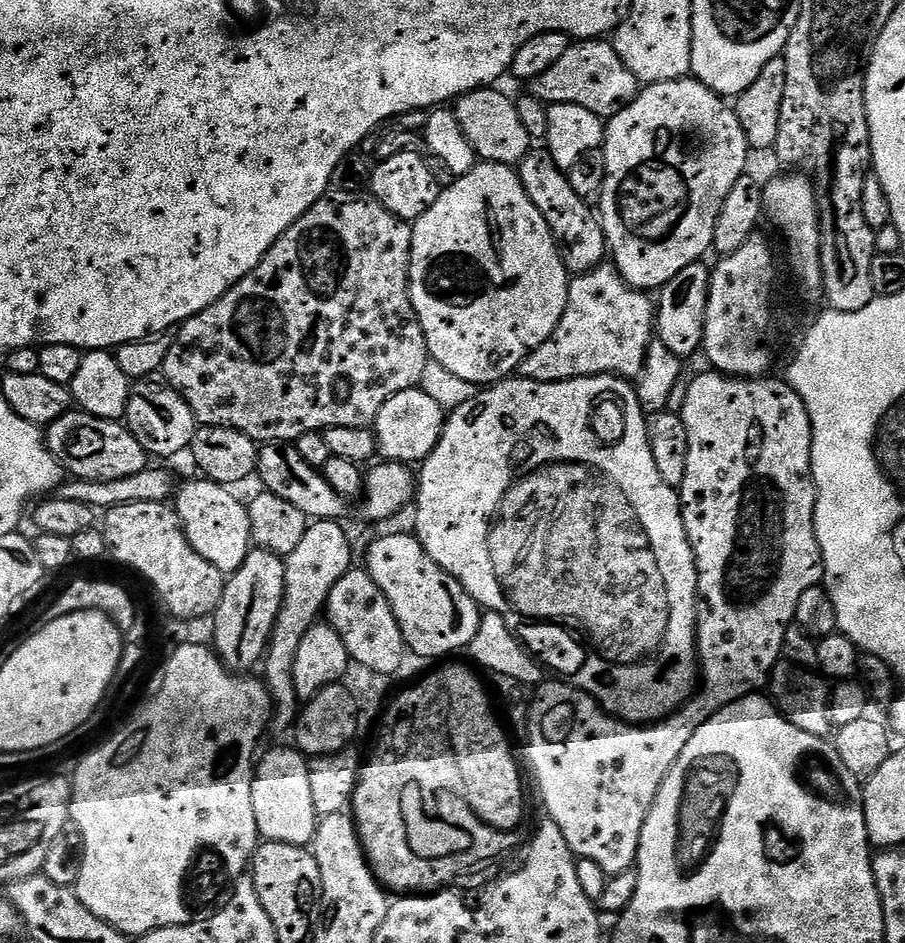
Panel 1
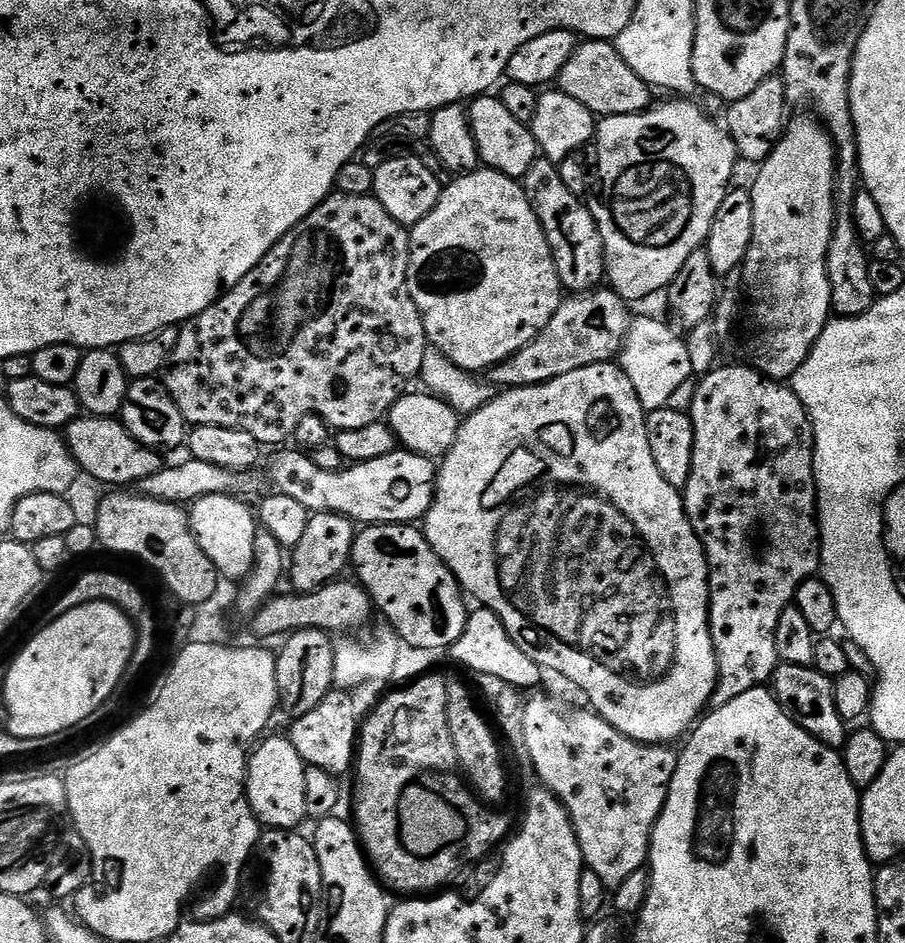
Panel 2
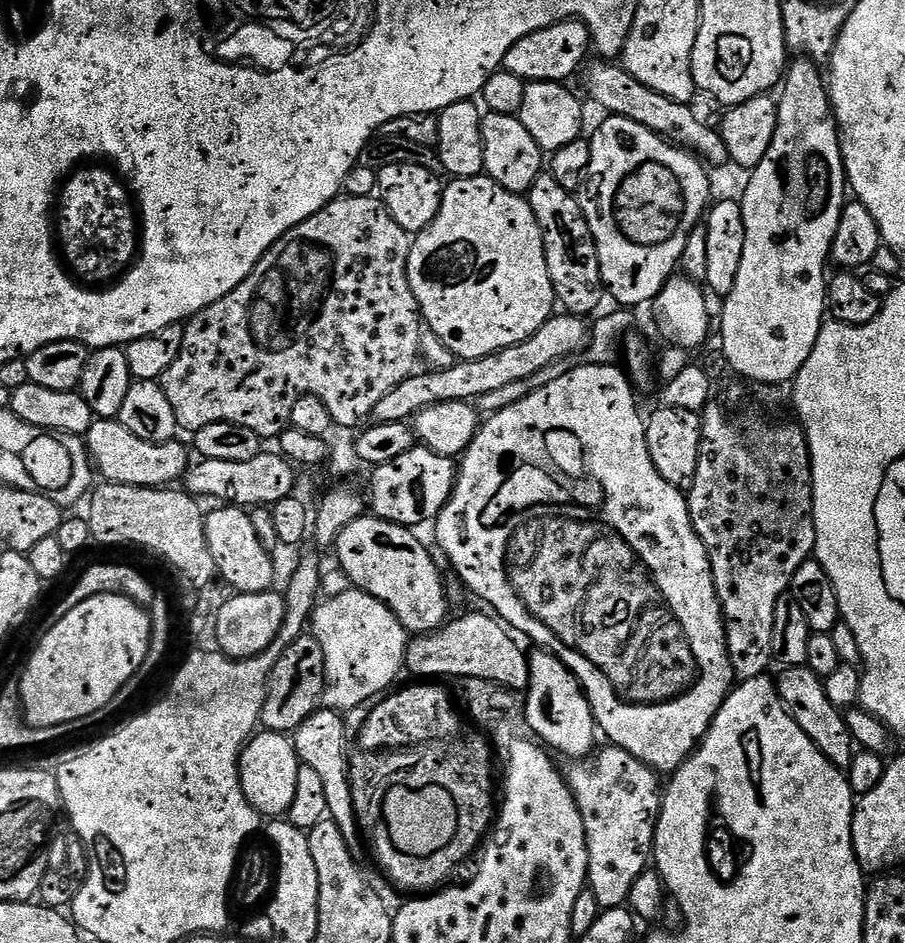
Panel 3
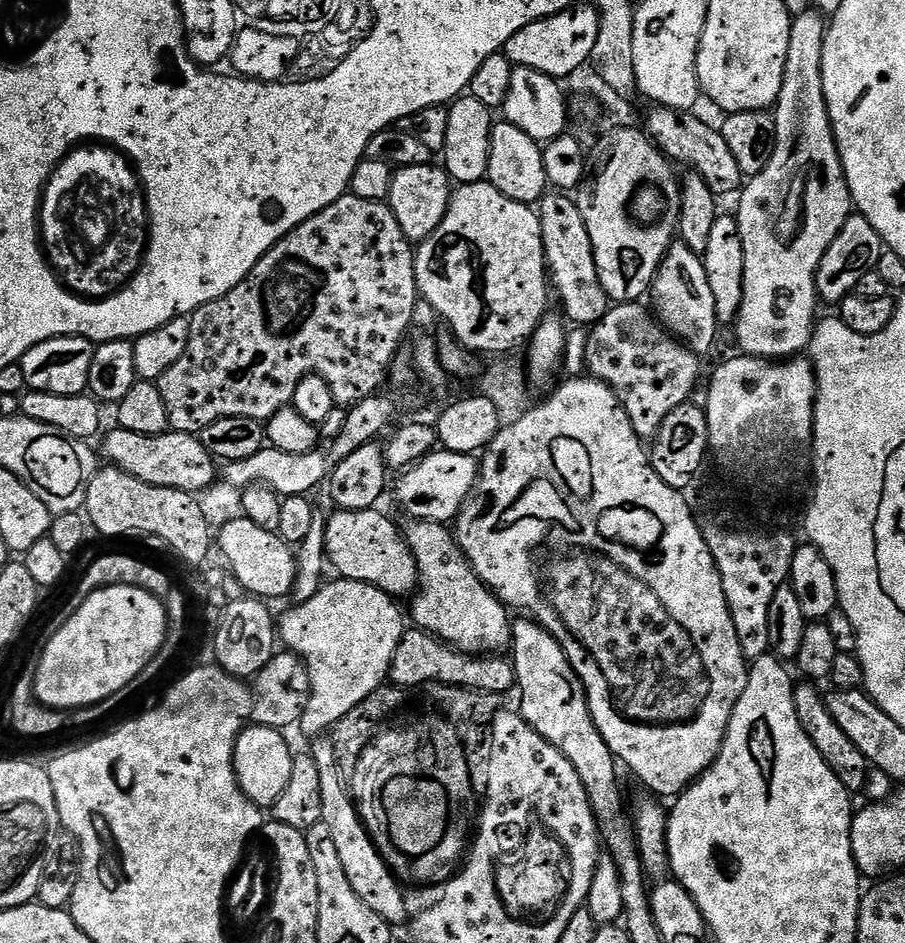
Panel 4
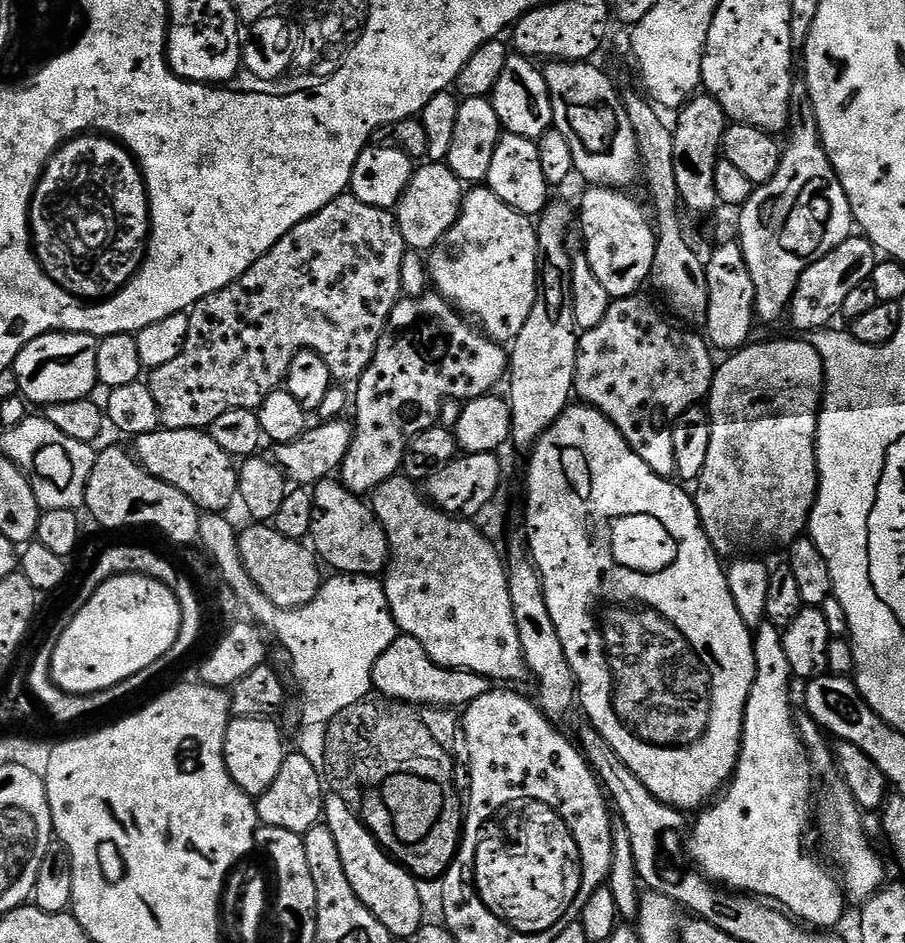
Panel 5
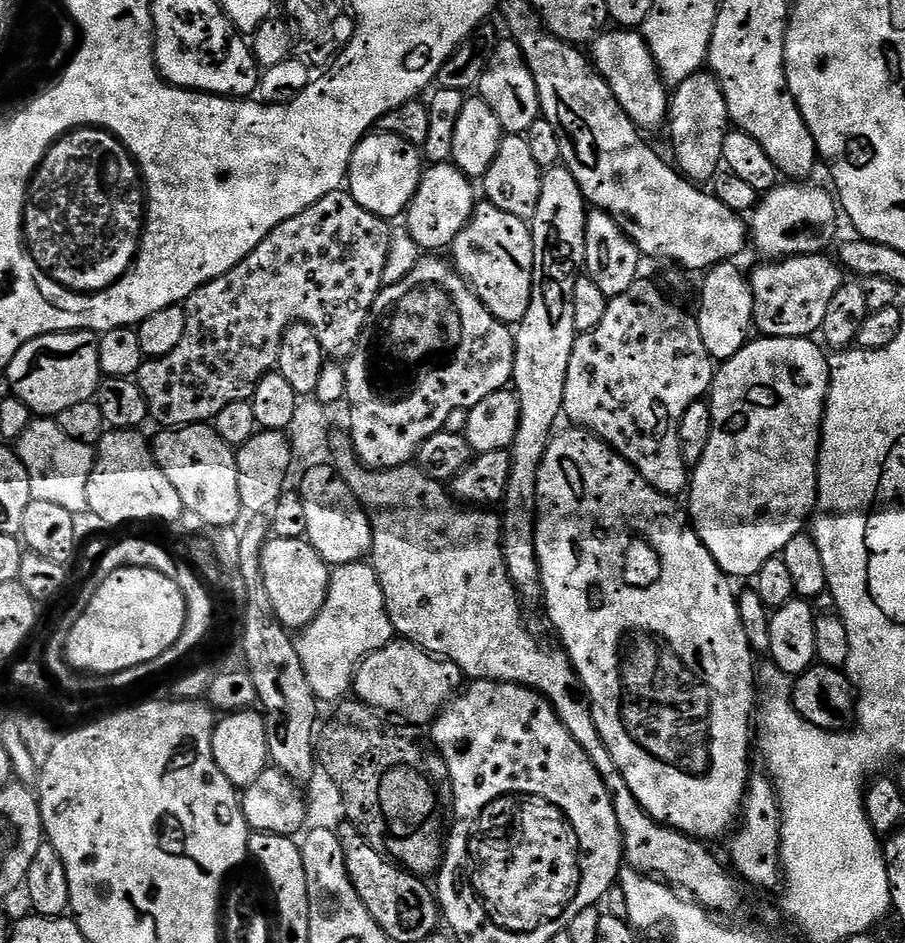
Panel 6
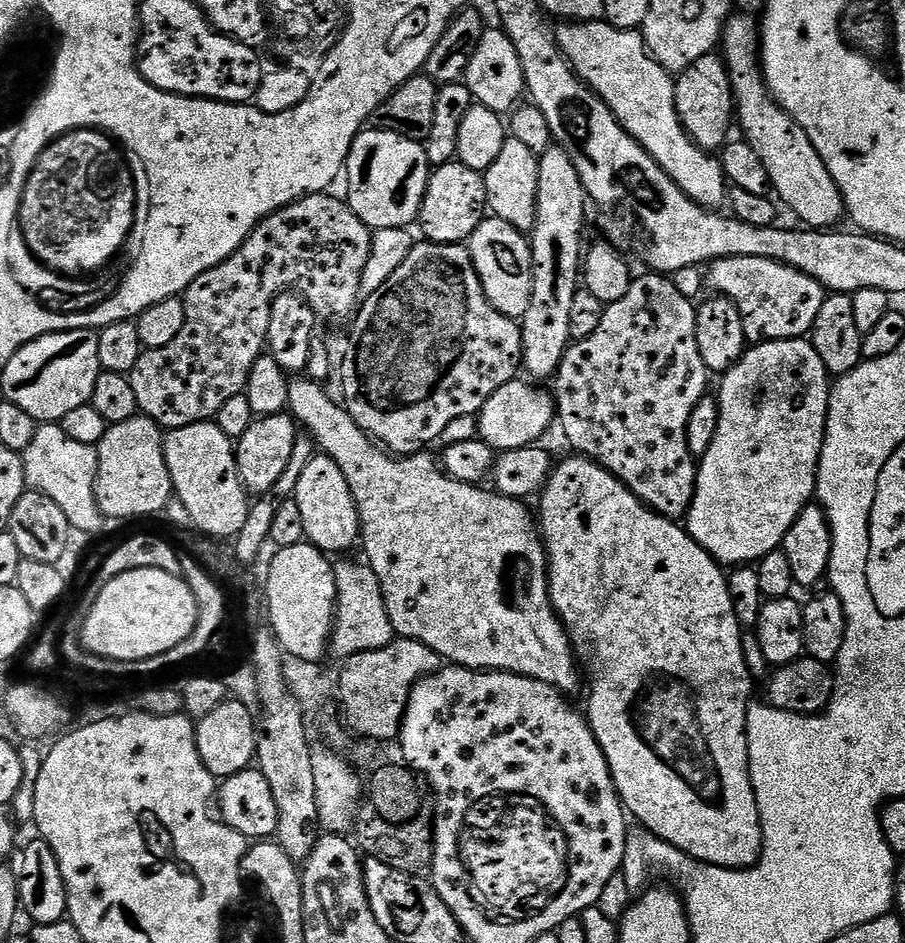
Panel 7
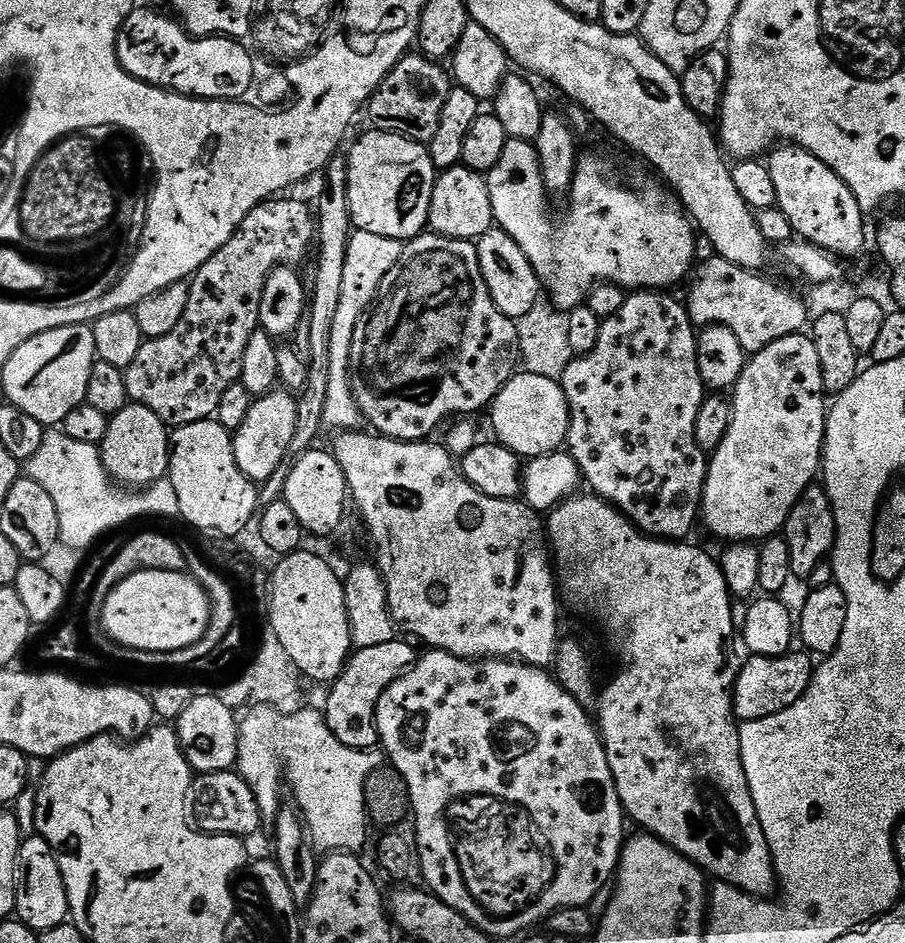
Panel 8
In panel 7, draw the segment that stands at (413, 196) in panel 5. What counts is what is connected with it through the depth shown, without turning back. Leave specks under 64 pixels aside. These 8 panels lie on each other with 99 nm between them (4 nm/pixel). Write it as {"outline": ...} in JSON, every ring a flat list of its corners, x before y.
{"outline":[[453,162,441,168,432,168,426,194,422,198,418,229,429,244,464,244,478,230,489,211,486,182,481,173,470,170,470,166]]}

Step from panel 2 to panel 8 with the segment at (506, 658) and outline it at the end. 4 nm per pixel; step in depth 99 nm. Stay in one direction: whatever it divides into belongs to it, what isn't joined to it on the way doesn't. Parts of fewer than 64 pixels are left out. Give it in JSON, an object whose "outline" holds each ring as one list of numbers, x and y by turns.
{"outline":[[394,638,390,642,383,642,378,646,357,647,352,655,349,656,348,664,342,670,340,677,332,681,330,685,330,691,332,691,332,693,328,696,328,709,323,709,322,715,324,721,330,726,334,738,338,738,338,742,342,742,351,748,364,749,367,744,372,744,372,741,377,741,380,738,378,726,376,725,378,702,382,698,382,694,386,694,388,687,390,687,403,672,407,672,418,659,418,651,416,652,417,645,409,642,407,639,404,640]]}

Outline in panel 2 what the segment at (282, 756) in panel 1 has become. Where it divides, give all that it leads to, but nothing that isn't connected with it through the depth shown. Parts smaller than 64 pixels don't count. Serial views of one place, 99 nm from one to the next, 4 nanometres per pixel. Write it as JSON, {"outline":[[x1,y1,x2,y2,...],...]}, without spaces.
{"outline":[[269,735,251,749,246,791,253,814,265,829,296,830,306,820,306,765,291,739]]}

